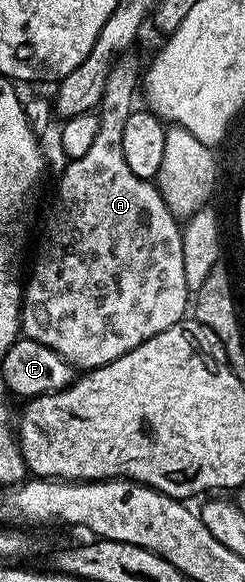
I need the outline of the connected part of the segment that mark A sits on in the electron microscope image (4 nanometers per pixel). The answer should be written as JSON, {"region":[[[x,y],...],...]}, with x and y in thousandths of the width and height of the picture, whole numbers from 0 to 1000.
{"region":[[[547,91],[482,96],[441,125],[416,175],[392,186],[404,208],[392,235],[380,237],[376,249],[363,251],[359,263],[347,263],[343,270],[290,273],[265,282],[273,287],[257,290],[253,302],[237,308],[237,337],[224,338],[220,357],[188,376],[188,399],[171,404],[171,419],[155,424],[139,460],[127,466],[118,460],[90,502],[86,574],[131,586],[163,586],[163,593],[196,593],[196,600],[245,607],[245,613],[273,617],[310,634],[420,631],[433,624],[473,620],[473,613],[506,613],[506,607],[555,600],[555,593],[604,586],[604,579],[637,579],[637,572],[669,572],[669,565],[690,565],[698,558],[718,558],[763,546],[767,522],[784,514],[784,497],[751,476],[751,421],[731,378],[710,375],[686,352],[669,352],[669,338],[649,332],[641,320],[608,308],[555,304],[555,297],[539,297],[539,290],[522,285],[522,277],[506,277],[506,215],[522,215],[522,201],[555,187],[547,155],[559,149],[567,155],[571,115],[563,122],[559,98]]]}

